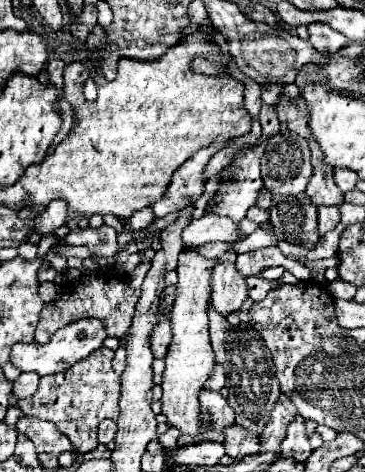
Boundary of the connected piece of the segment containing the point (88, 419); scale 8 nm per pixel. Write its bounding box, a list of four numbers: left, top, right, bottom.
[18,347,120,453]

